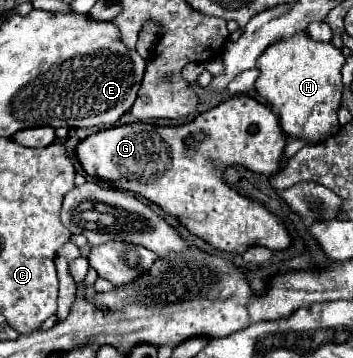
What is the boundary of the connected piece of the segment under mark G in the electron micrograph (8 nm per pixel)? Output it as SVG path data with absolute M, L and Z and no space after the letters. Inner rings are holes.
M240 95L226 99L184 125L158 127L150 123L130 123L98 131L80 141L78 161L90 177L160 205L218 251L244 253L254 245L282 251L292 245L292 237L282 219L262 203L230 189L222 175L224 169L232 165L242 165L264 175L278 173L284 147L286 135L280 119L266 105L248 95Z

